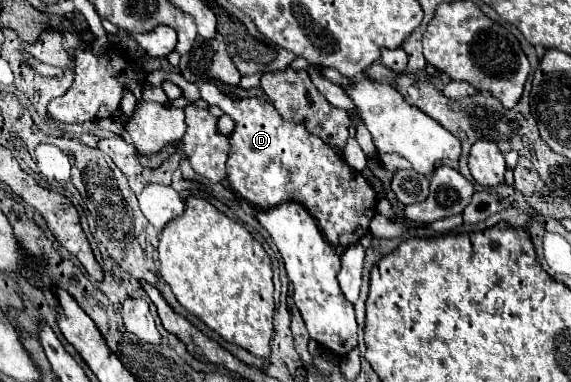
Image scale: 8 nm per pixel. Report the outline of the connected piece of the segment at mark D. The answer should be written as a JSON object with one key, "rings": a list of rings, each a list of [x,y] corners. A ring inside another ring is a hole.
{"rings":[[[198,83],[200,97],[208,105],[220,107],[226,115],[230,115],[236,123],[232,135],[228,137],[230,155],[226,161],[226,177],[230,187],[242,195],[246,201],[256,205],[258,209],[272,209],[284,201],[296,201],[308,209],[308,213],[316,219],[322,229],[326,241],[330,245],[350,247],[360,243],[360,239],[370,231],[370,221],[376,215],[376,191],[368,183],[361,172],[354,171],[344,157],[340,157],[330,145],[326,145],[320,137],[306,131],[306,127],[296,125],[292,121],[284,121],[278,111],[274,111],[272,103],[266,99],[250,97],[250,99],[230,99],[212,83]]]}

